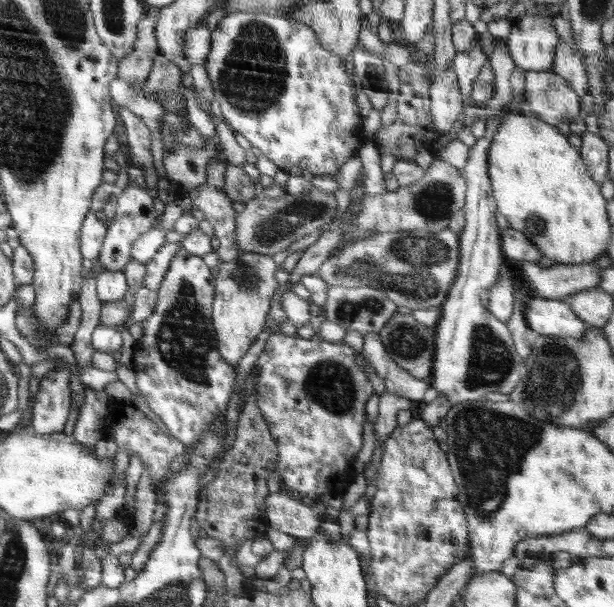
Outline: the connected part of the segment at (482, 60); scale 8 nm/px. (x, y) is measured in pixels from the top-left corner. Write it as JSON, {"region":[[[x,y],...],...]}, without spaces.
{"region":[[[477,35],[477,38],[473,40],[473,45],[468,50],[463,50],[462,52],[457,52],[454,60],[454,69],[455,73],[458,79],[458,86],[460,89],[460,92],[462,93],[462,96],[464,98],[463,102],[465,103],[465,106],[463,108],[462,114],[459,116],[458,123],[459,125],[462,124],[465,114],[464,110],[466,110],[466,105],[471,106],[471,92],[472,92],[472,83],[474,80],[476,80],[476,77],[479,75],[479,72],[481,71],[481,68],[489,62],[489,57],[486,56],[486,53],[482,52],[482,47],[479,43],[479,35]]]}

